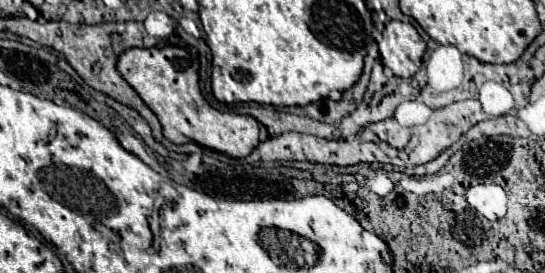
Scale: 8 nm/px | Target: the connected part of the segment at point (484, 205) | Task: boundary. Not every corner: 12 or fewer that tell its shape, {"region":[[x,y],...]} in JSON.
{"region":[[477,184],[467,202],[487,220],[507,212],[507,194],[499,184]]}

